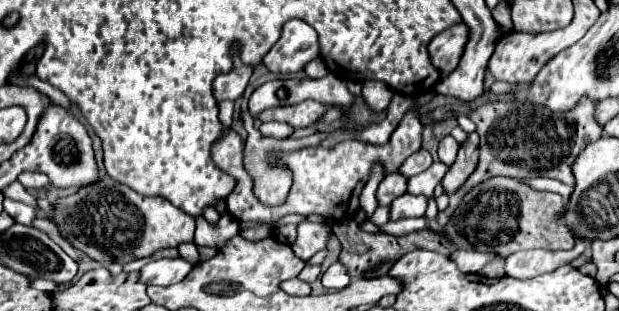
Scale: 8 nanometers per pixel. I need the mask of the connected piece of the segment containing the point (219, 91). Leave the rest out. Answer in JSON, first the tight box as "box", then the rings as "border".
{"box":[213,61,253,101],"border":[[[237,61],[229,73],[217,75],[215,81],[213,81],[215,99],[217,101],[225,101],[225,99],[237,101],[243,95],[251,73],[253,73],[251,65],[243,65],[241,61]]]}

